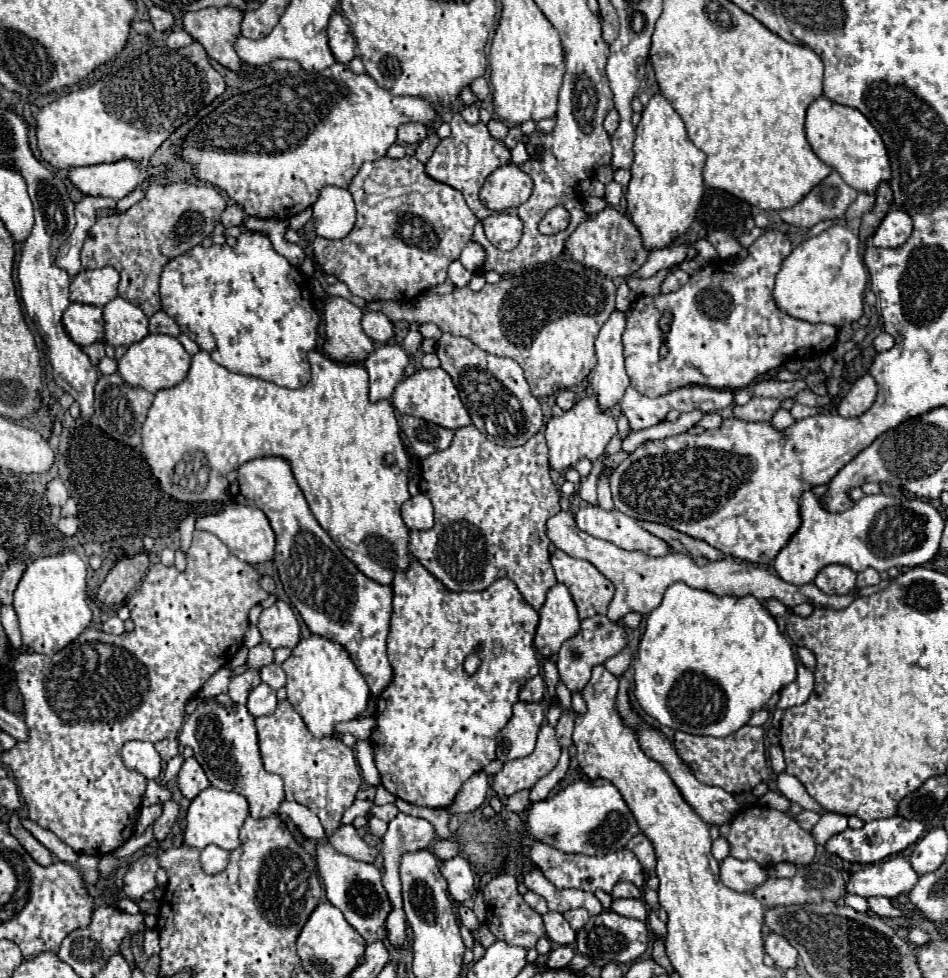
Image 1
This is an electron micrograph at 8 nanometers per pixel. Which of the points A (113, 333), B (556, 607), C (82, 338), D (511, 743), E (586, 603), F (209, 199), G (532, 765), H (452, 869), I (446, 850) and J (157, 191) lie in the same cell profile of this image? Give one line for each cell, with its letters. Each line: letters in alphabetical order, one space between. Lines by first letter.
A
B
C
D
E
F J
G
H
I

